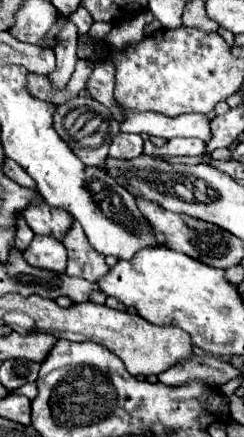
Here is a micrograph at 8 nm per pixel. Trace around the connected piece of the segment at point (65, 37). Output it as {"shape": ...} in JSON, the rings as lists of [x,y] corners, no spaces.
{"shape":[[[68,20],[64,30],[58,34],[58,46],[54,48],[56,70],[48,74],[48,80],[52,82],[52,86],[56,86],[56,90],[64,90],[74,72],[74,66],[78,60],[76,58],[76,40],[78,40],[78,30]]]}

